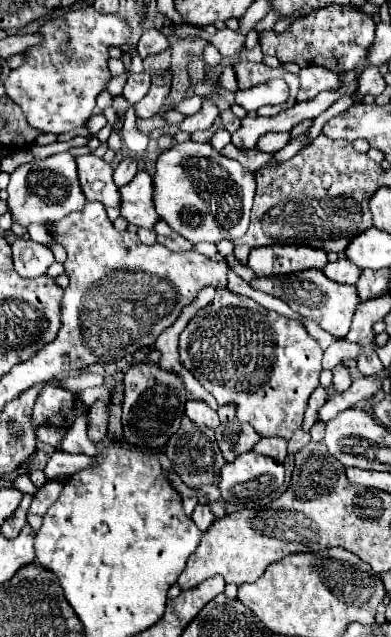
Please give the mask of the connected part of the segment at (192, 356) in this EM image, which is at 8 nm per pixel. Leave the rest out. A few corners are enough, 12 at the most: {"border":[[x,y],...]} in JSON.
{"border":[[217,289],[179,361],[261,437],[301,429],[323,349]]}

